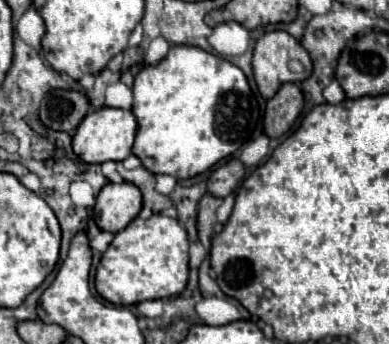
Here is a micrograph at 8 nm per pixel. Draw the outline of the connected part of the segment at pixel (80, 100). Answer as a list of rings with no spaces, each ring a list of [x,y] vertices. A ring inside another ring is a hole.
[[[51,90],[41,100],[41,122],[57,132],[71,132],[89,112],[89,100],[75,90]]]

